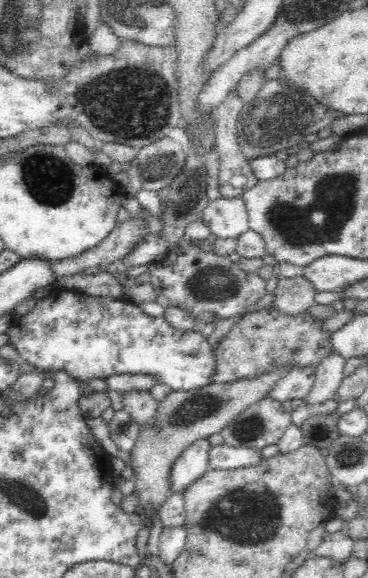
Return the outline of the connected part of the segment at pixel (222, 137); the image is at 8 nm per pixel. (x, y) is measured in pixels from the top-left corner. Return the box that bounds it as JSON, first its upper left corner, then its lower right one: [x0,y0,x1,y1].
[214,88,258,197]

